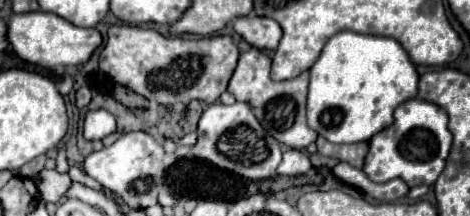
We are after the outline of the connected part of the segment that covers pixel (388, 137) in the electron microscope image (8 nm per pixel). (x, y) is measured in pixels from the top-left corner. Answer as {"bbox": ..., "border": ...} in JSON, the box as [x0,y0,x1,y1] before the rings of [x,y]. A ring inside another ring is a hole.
{"bbox":[363,97,451,187],"border":[[[415,97],[399,105],[395,109],[395,123],[377,133],[369,141],[369,153],[363,171],[375,183],[385,183],[395,177],[401,177],[409,187],[433,185],[445,167],[449,149],[451,149],[451,131],[447,129],[445,111],[429,101]]]}

